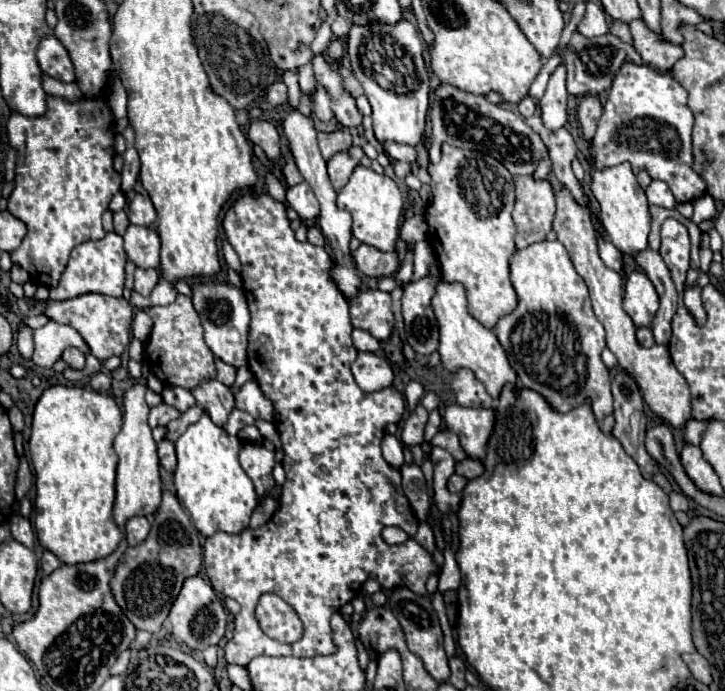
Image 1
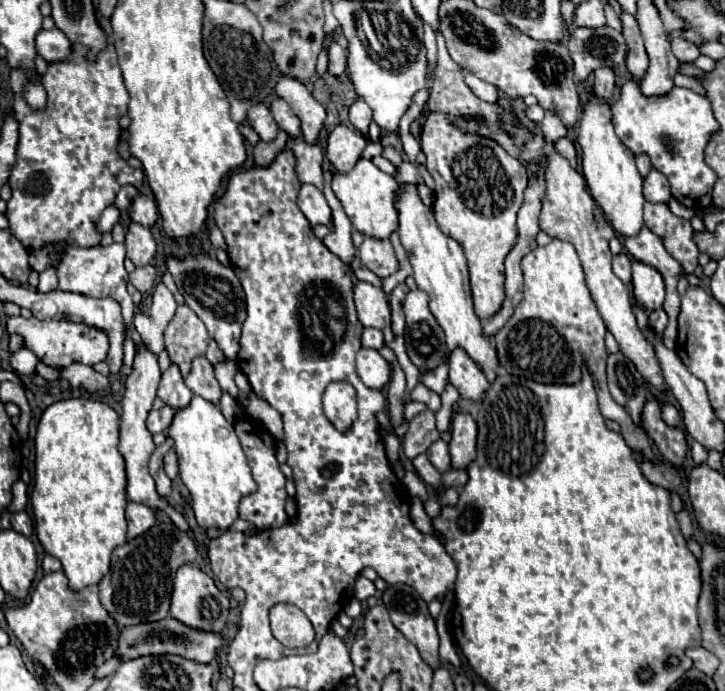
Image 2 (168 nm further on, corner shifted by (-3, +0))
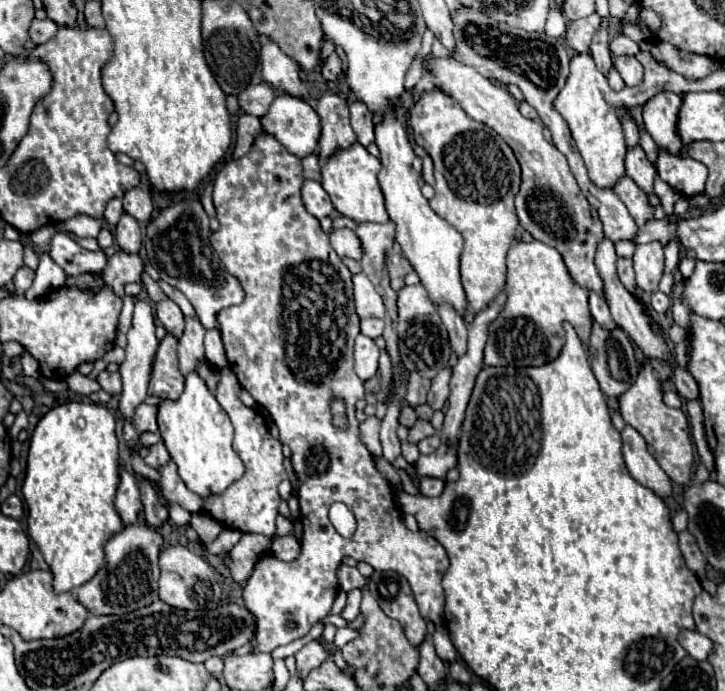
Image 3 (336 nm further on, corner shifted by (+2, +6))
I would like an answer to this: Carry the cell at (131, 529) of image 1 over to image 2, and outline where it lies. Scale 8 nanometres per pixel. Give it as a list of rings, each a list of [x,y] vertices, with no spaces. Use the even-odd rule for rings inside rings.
[[[127,502],[125,518],[127,518],[127,526],[129,526],[127,528],[127,540],[141,536],[143,532],[147,532],[155,524],[153,510],[149,506],[137,504],[137,502]]]

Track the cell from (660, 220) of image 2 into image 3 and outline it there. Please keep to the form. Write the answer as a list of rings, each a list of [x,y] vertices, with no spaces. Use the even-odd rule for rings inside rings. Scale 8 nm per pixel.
[[[624,176],[624,180],[620,180],[620,184],[616,184],[614,192],[620,196],[620,200],[626,204],[626,208],[630,210],[632,218],[636,220],[638,226],[646,224],[650,218],[654,218],[654,206],[650,204],[648,196],[632,182],[632,178]]]

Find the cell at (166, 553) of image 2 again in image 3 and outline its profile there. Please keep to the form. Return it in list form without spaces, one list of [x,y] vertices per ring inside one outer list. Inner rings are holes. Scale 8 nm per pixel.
[[[130,524],[106,542],[104,580],[102,570],[74,590],[76,598],[92,614],[124,614],[140,610],[158,600],[158,556],[162,552],[162,534],[148,524]]]

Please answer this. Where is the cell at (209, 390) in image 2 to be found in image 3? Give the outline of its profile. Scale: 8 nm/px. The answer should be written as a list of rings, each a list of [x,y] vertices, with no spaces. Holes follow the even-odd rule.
[[[186,318],[186,328],[178,340],[178,362],[184,376],[198,370],[198,364],[204,362],[204,326],[198,320]]]

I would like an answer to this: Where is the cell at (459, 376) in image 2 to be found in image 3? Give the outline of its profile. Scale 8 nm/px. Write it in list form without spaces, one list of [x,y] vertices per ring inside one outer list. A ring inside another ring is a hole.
[[[438,306],[438,314],[442,318],[442,324],[448,330],[448,338],[450,338],[450,348],[456,356],[464,356],[466,352],[466,322],[464,318],[460,318],[460,314],[454,312],[454,308]]]

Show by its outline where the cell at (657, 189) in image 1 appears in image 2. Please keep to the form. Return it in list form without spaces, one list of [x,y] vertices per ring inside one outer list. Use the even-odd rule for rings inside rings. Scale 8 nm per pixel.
[[[651,168],[651,172],[643,178],[643,196],[647,202],[669,202],[671,200],[671,190],[667,178]]]

